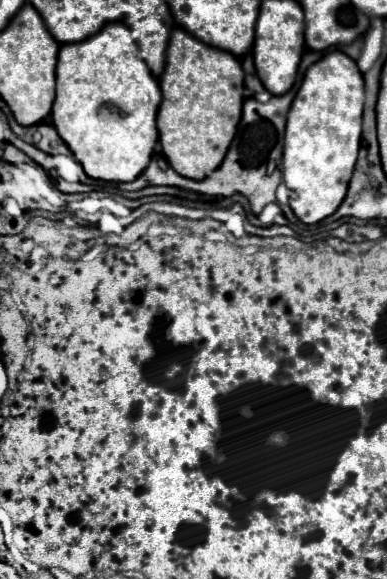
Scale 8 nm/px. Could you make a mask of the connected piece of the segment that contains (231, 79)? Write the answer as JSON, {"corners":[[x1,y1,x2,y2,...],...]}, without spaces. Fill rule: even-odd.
{"corners":[[175,27,159,85,163,101,157,113,157,129,169,165,189,179,209,177,221,165,241,119,243,69,239,59]]}

